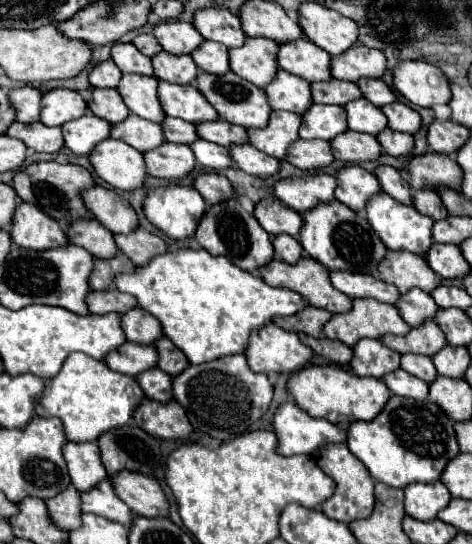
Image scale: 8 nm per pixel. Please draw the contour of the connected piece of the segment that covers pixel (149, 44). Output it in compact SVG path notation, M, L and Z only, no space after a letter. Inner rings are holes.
M148 34L136 36L136 38L132 40L132 44L134 44L142 54L146 54L146 56L154 56L154 54L158 54L158 52L162 50L162 46L158 44L158 40L152 38L152 36L148 36Z

